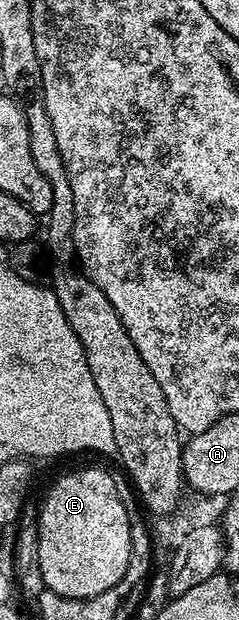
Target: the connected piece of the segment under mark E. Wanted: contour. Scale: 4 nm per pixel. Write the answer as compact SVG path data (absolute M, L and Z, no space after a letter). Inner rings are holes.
M88 466L85 470L72 470L69 474L64 474L48 490L48 495L44 498L44 503L39 503L38 517L36 519L36 563L40 569L39 581L44 581L43 585L47 589L58 592L58 596L67 598L89 598L98 596L98 592L106 592L106 588L114 588L122 576L126 576L126 564L130 564L130 516L126 512L126 504L122 504L122 496L118 496L117 479L112 479L112 474L108 470L103 470L100 466Z

